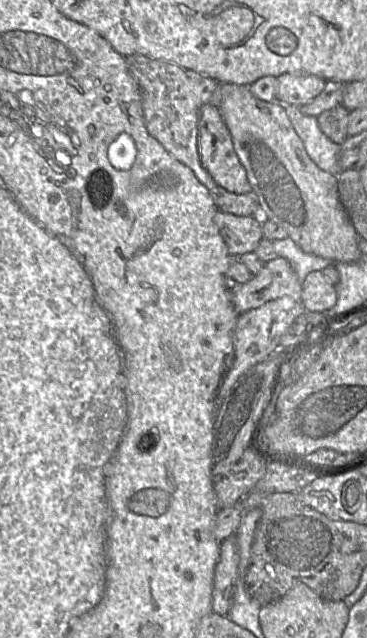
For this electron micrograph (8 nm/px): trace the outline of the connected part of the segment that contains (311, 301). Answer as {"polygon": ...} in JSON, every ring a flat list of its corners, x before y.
{"polygon":[[322,271,310,272,301,286,301,302,307,311,327,311,337,302,336,289,326,280]]}

